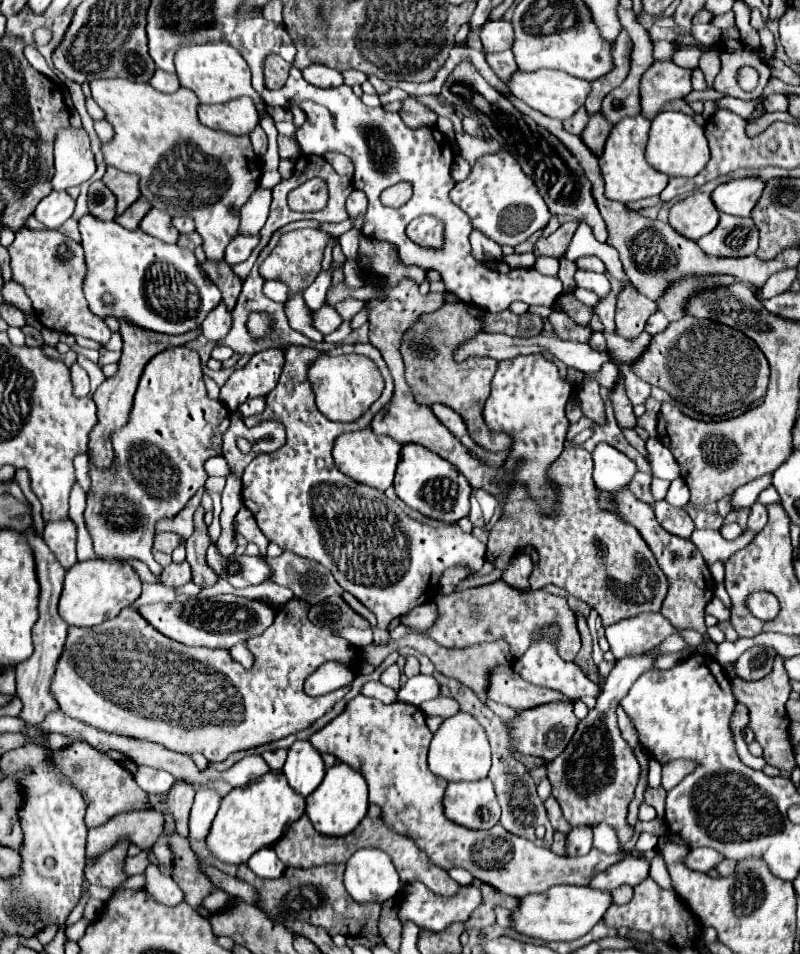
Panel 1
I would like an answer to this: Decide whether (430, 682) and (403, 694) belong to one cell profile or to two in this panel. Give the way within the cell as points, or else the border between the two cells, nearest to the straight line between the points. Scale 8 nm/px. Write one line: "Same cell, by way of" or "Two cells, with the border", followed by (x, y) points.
Same cell, by way of (408, 689)

